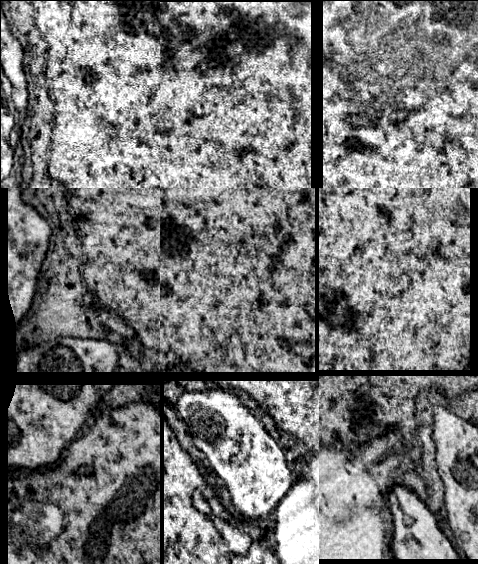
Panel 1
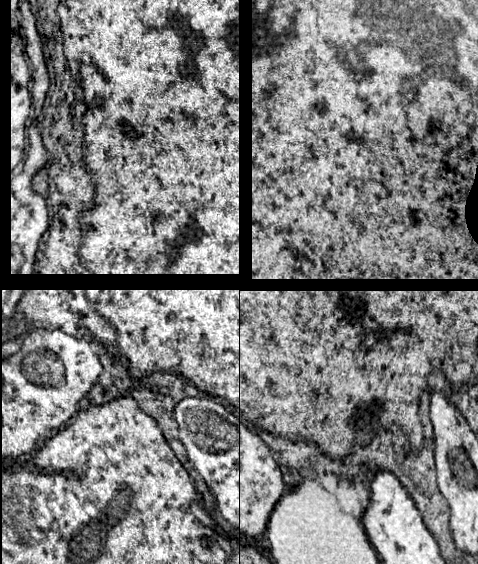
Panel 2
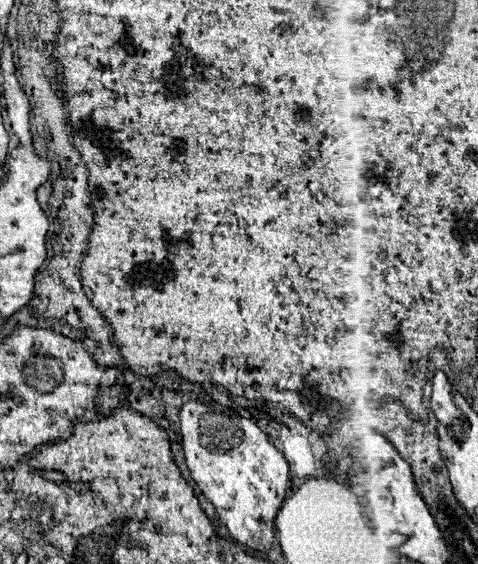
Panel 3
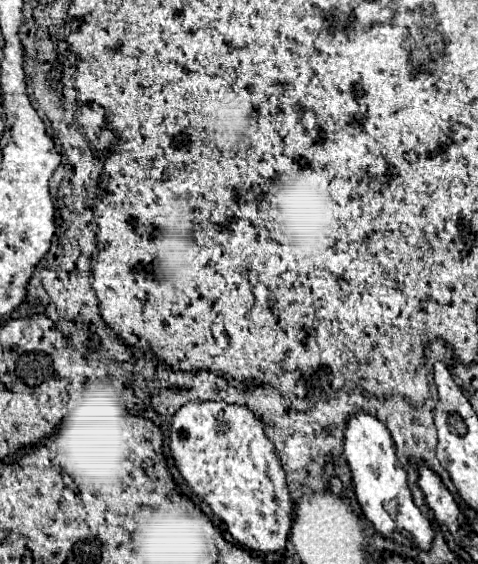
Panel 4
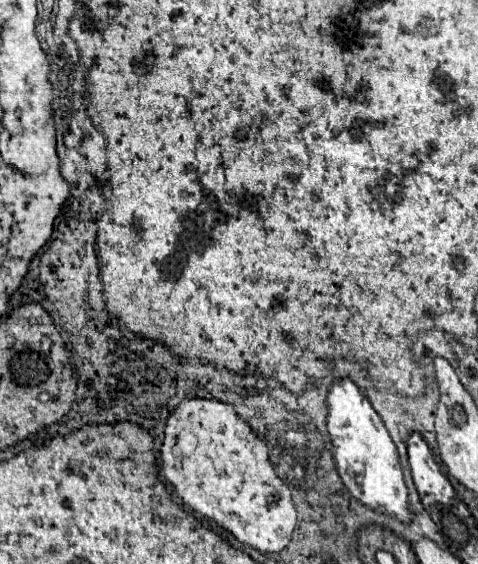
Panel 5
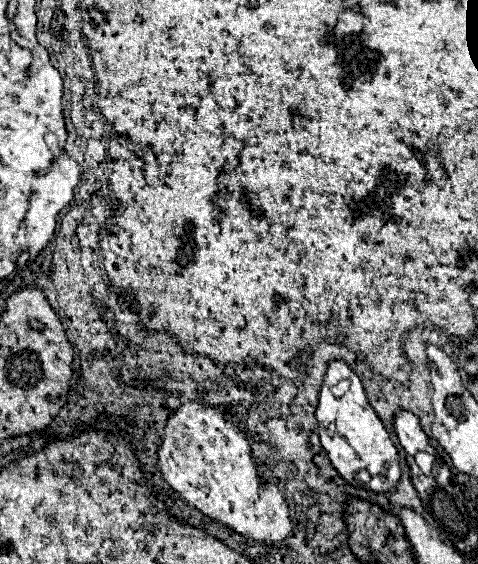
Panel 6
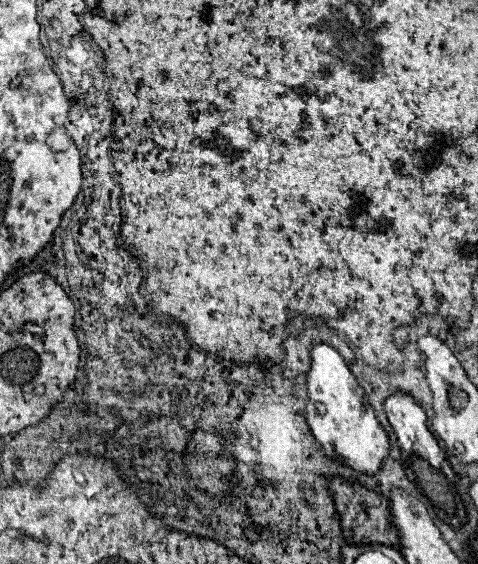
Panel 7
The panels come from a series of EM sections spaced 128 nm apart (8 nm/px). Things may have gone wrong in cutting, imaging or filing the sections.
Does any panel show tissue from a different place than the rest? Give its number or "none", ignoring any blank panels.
none

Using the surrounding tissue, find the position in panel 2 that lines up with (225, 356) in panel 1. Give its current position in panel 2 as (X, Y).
(230, 370)

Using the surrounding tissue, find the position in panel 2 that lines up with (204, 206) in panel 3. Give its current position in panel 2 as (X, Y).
(219, 193)

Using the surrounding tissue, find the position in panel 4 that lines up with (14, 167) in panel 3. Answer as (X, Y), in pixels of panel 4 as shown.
(14, 161)

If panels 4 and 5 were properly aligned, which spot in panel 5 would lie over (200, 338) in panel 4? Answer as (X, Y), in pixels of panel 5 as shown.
(200, 338)

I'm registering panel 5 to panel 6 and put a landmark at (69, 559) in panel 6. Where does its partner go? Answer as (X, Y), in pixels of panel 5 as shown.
(69, 559)

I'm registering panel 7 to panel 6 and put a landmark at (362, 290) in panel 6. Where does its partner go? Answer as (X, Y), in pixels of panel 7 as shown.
(362, 290)

